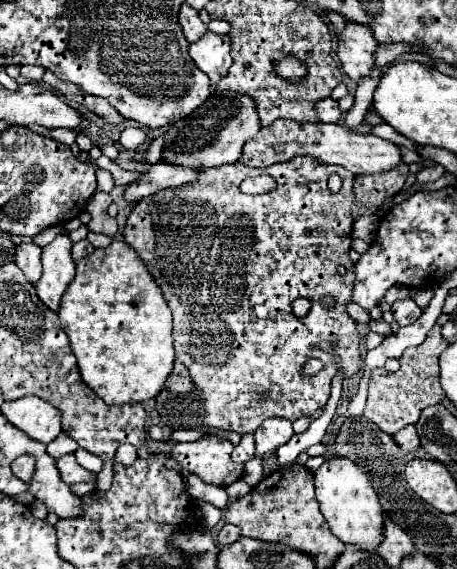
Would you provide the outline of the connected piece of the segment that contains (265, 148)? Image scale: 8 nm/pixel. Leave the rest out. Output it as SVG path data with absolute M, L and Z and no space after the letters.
M275 120L271 126L261 128L257 136L253 136L243 150L239 162L245 166L271 166L273 162L285 162L293 156L313 156L319 162L341 164L353 174L381 174L395 168L403 162L403 154L399 146L393 142L381 140L375 134L359 134L341 124L325 124L325 122L293 122L293 120Z

